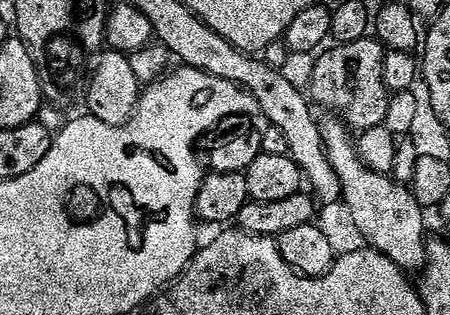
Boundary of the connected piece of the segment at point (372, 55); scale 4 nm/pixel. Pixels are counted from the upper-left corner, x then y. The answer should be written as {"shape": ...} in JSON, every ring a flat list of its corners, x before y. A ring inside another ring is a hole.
{"shape":[[372,35,354,43,336,45,329,53,321,52,315,58,316,66,312,69,311,100,317,106,320,104,333,109,336,112,333,114,343,121,349,130,363,131,383,125,390,100,388,88,382,79,385,52,384,46]]}

